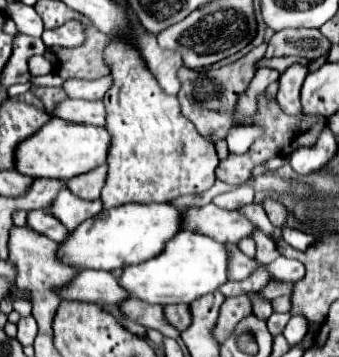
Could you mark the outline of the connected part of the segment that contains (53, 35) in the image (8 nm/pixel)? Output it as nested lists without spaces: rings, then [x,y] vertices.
[[[70,20],[53,31],[43,31],[43,43],[48,48],[77,47],[84,42],[85,38],[85,28],[77,20]]]

